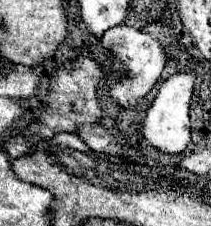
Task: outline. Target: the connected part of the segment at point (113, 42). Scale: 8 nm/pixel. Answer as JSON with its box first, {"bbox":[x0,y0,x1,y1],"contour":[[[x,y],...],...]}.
{"bbox":[102,25,166,109],"contour":[[[118,25],[118,27],[112,27],[108,29],[104,35],[102,35],[102,45],[112,51],[126,67],[124,71],[124,77],[120,77],[118,81],[114,81],[110,85],[110,97],[114,99],[114,103],[122,109],[132,109],[138,105],[138,101],[154,87],[154,83],[160,79],[160,73],[166,65],[166,53],[164,53],[164,47],[150,35],[150,33],[144,33],[144,31],[138,31],[138,29],[132,29],[132,27],[124,27],[124,25]]]}

